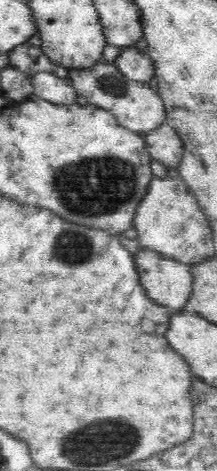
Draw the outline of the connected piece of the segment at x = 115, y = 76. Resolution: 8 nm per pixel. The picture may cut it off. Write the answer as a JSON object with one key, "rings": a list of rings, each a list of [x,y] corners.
{"rings":[[[103,60],[88,69],[70,69],[67,77],[77,97],[81,96],[88,104],[110,112],[121,126],[133,132],[144,134],[161,126],[166,120],[166,110],[160,93],[147,84],[126,77],[119,71],[115,62]]]}

